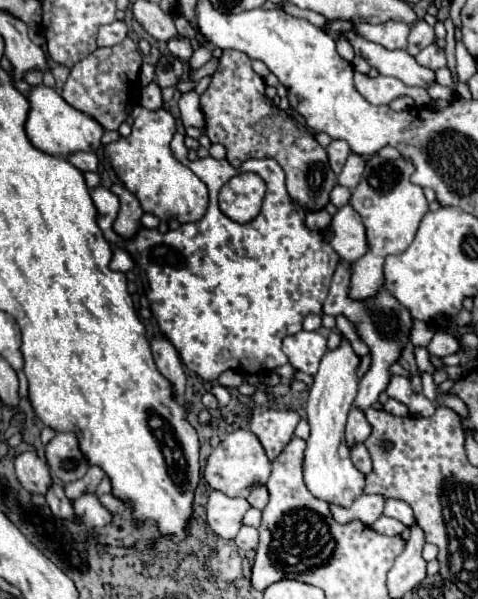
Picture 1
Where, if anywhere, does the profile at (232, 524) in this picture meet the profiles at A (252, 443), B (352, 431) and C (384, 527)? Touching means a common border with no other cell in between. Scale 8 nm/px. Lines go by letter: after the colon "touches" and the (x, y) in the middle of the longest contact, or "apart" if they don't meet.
A: touches (227, 494)
B: apart
C: apart

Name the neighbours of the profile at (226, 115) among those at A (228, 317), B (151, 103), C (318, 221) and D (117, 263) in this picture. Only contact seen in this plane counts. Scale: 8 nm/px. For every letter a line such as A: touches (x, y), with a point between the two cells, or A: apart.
A: touches (282, 170)
B: apart
C: touches (314, 210)
D: apart

